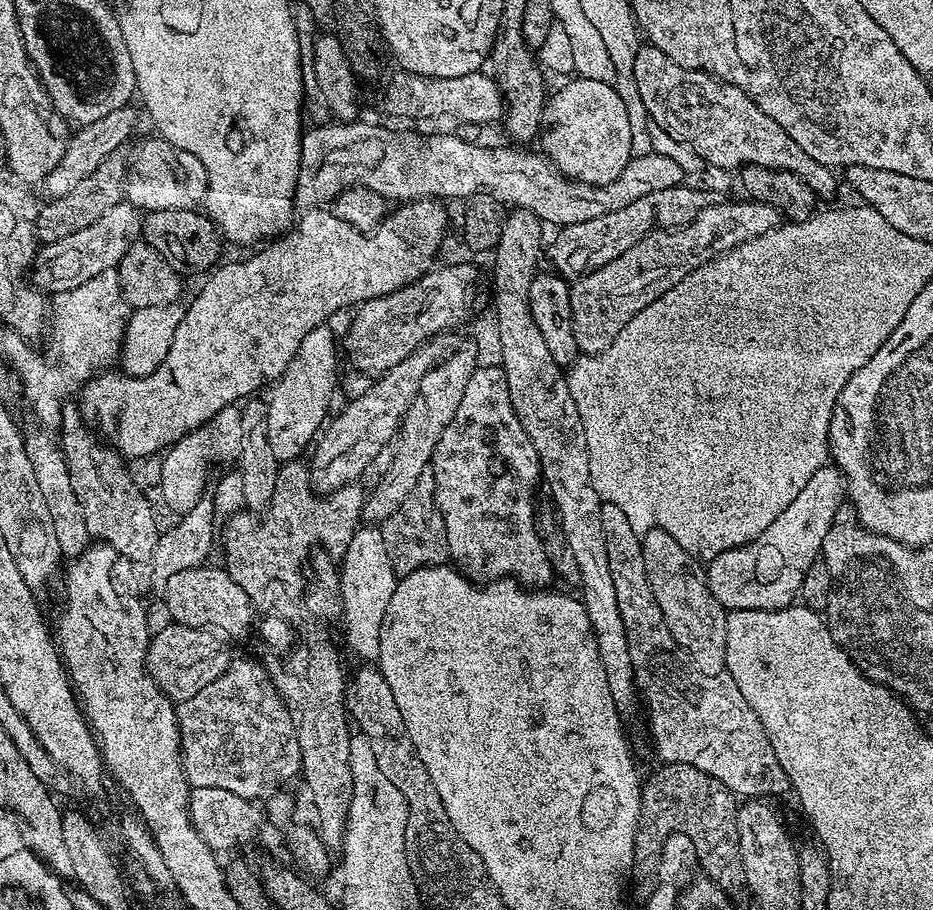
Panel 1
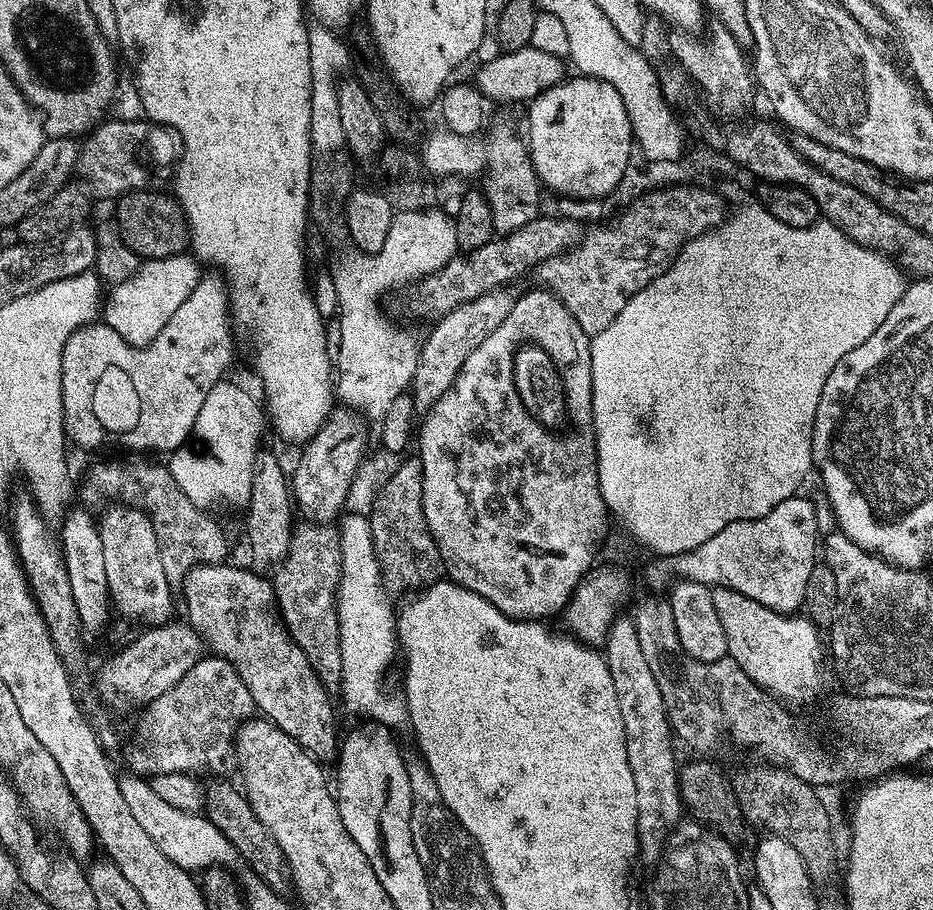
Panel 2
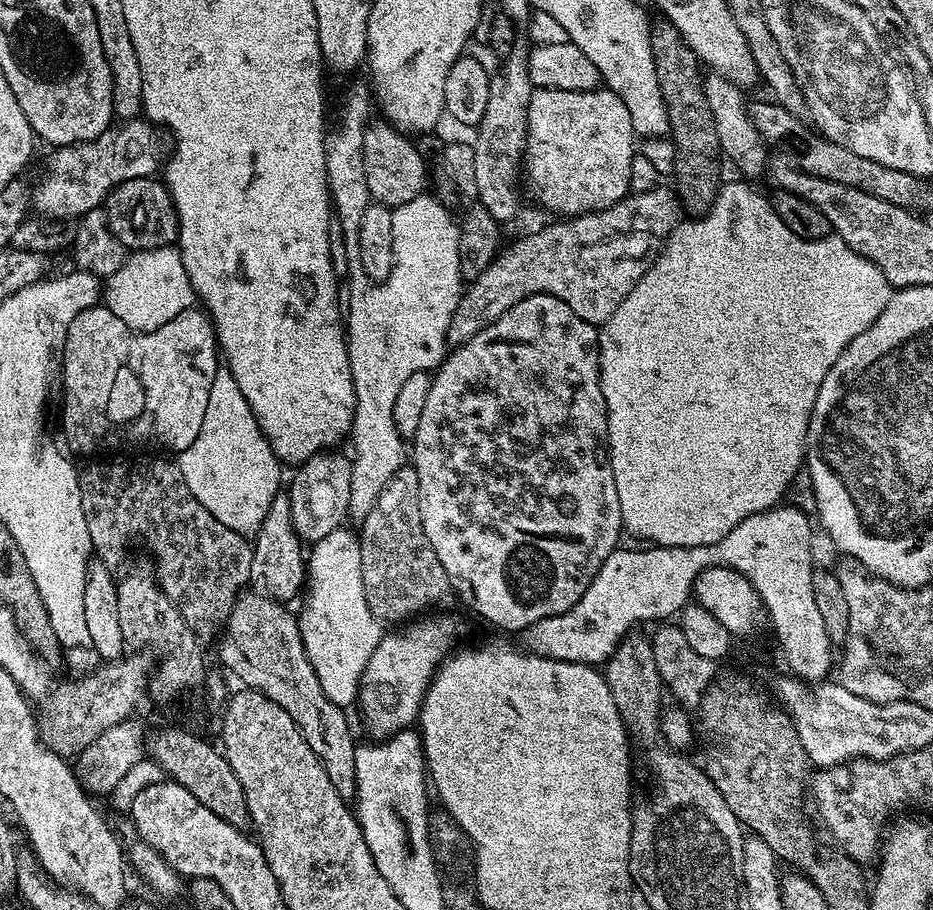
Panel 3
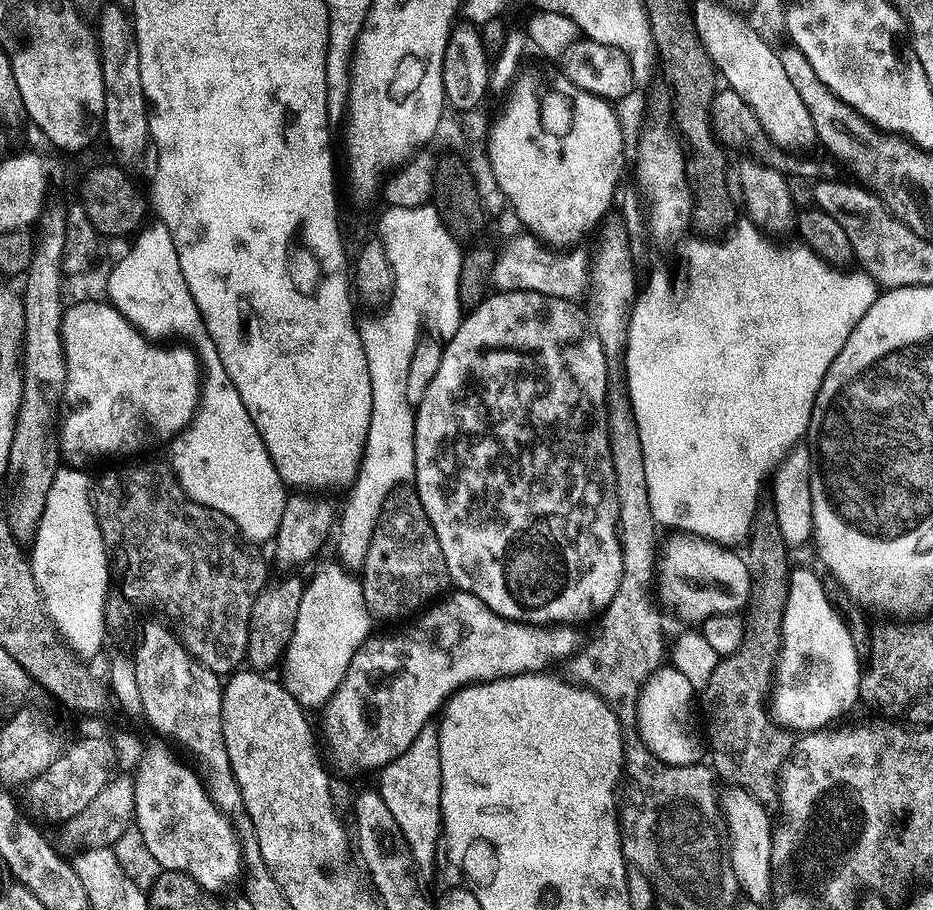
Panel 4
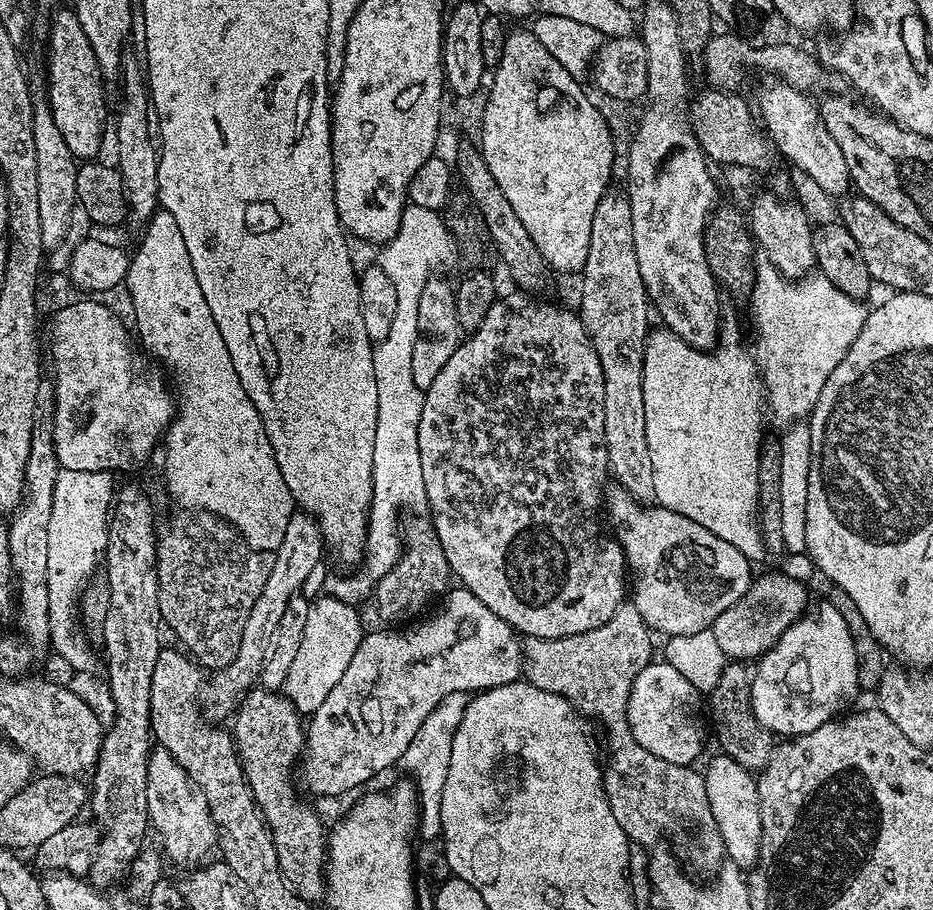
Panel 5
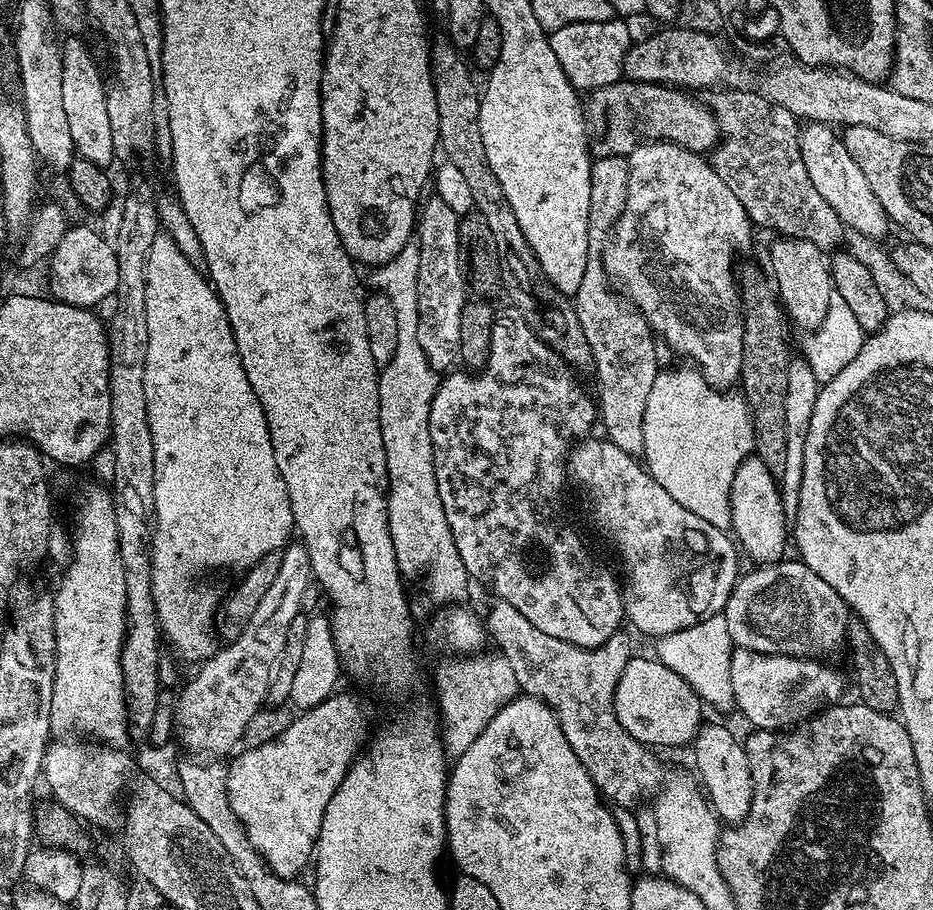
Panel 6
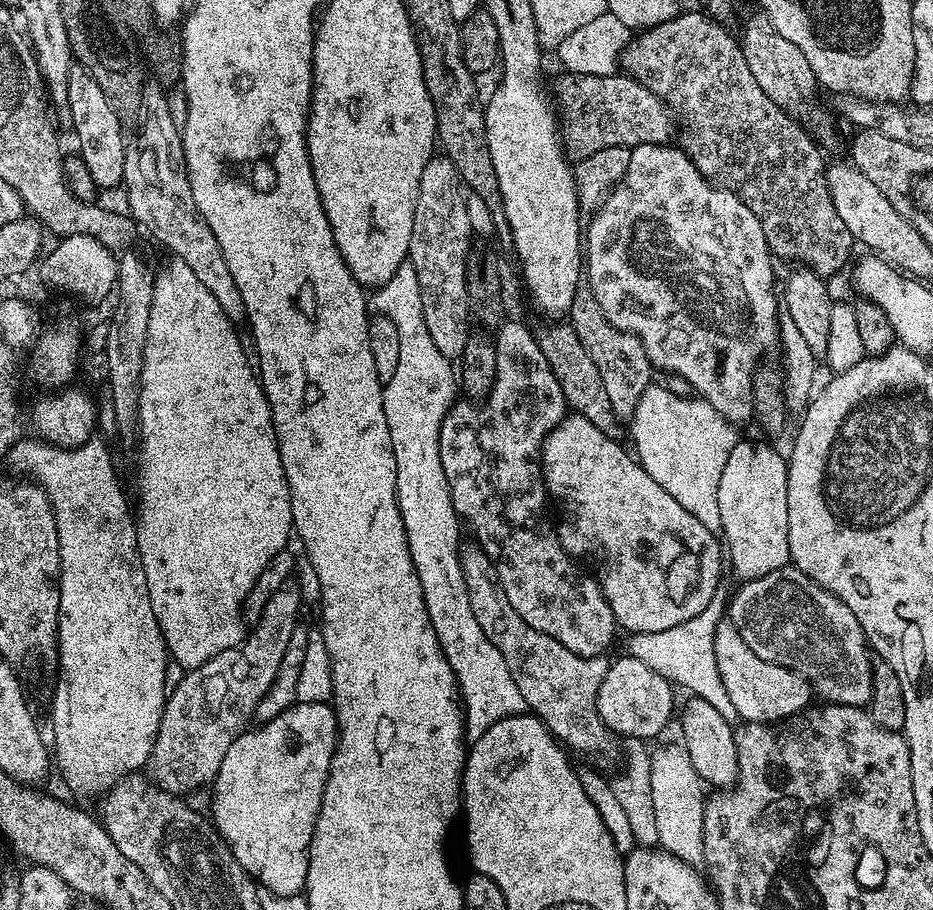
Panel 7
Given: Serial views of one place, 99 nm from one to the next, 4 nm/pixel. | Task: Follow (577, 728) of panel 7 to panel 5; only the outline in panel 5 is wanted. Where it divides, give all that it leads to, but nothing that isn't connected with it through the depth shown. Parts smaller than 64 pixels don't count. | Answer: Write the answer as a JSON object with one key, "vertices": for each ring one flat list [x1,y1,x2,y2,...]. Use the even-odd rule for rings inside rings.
{"vertices":[[625,602,618,606,618,610,614,610,614,618,610,618,610,622,602,622,598,630,586,630,586,634,574,634,566,638,524,636,522,676,528,683,538,686,538,690,550,690,550,694,558,694,566,698,581,716,591,718,597,725,600,723,608,731,608,760,606,756,602,764,604,789,606,798,610,802,610,810,614,818,618,818,618,826,622,826,629,841,636,846,654,846,668,833,677,845,674,849,675,853,683,860,683,867,689,873,716,874,720,872,726,857,722,834,718,834,718,822,714,822,714,813,710,811,710,798,706,798,703,771,687,764,666,762,666,758,658,758,650,754,646,746,638,746,638,738,634,738,630,730,628,703,634,678,638,678,638,674,642,674,642,670,654,660,652,632,648,629,648,624,646,617,638,614,638,610,632,603]]}

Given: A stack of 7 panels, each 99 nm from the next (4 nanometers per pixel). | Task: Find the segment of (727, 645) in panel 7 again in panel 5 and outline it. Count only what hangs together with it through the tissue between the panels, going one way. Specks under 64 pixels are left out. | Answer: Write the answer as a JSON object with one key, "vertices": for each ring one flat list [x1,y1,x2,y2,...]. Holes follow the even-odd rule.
{"vertices":[[821,604,820,612,824,616,801,615,784,631,771,652,764,653,754,664,754,718,758,718,767,732,780,738,810,734,810,730,818,730,818,726,837,719,849,707,847,704,856,692,861,691,850,630,846,630,842,614,832,604]]}

